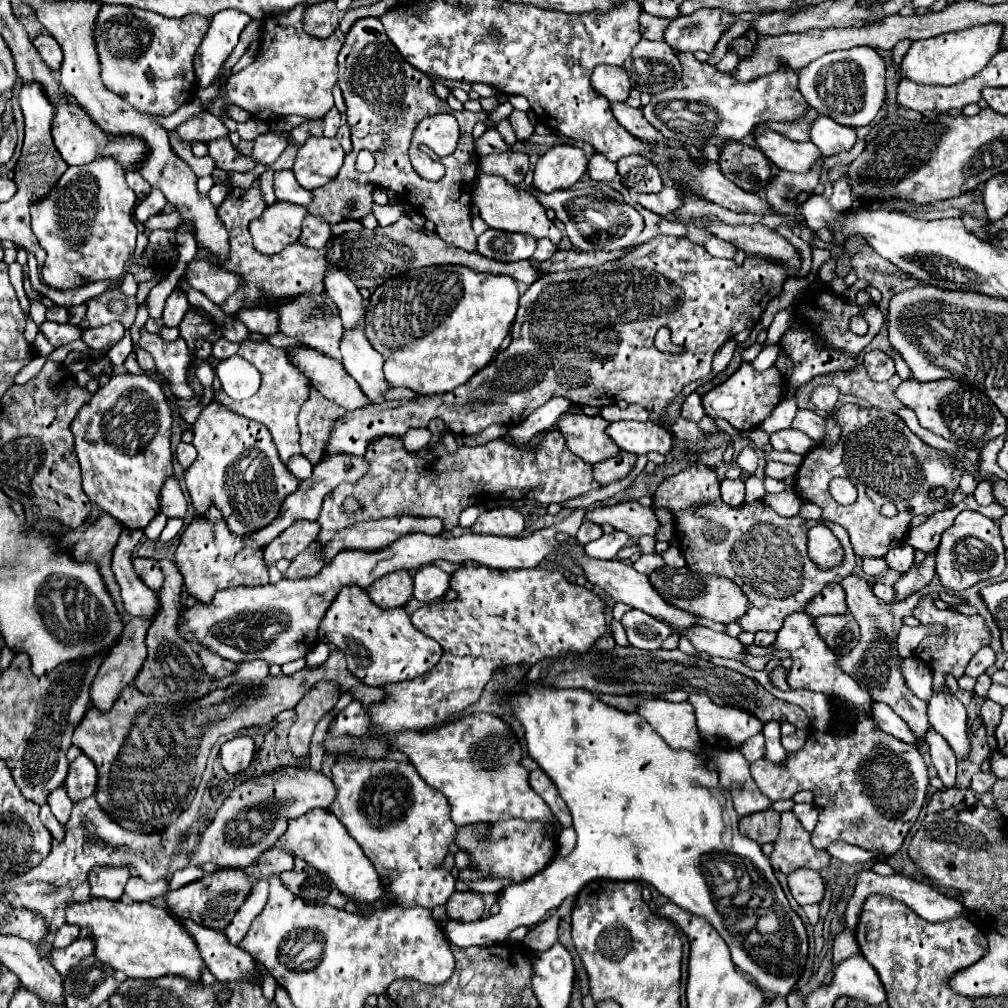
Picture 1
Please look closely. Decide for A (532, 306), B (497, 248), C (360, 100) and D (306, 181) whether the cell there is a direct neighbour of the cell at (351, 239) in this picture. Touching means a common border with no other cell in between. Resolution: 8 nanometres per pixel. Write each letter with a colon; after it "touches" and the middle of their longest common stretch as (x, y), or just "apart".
A: touches (536, 279)
B: touches (500, 260)
C: touches (453, 244)
D: apart

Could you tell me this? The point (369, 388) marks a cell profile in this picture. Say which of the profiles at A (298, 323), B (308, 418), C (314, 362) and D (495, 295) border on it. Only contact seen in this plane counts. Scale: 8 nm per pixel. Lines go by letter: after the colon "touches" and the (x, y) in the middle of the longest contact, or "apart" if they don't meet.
A: touches (339, 344)
B: apart
C: touches (355, 381)
D: touches (378, 352)

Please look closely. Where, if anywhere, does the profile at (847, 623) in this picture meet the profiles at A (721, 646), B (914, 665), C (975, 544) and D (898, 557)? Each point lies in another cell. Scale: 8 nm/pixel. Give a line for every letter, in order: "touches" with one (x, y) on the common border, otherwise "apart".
A: apart
B: apart
C: apart
D: apart

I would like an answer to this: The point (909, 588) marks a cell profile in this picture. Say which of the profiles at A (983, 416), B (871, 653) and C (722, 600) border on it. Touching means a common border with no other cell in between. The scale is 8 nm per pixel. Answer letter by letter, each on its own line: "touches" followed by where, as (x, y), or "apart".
A: apart
B: touches (907, 596)
C: apart

